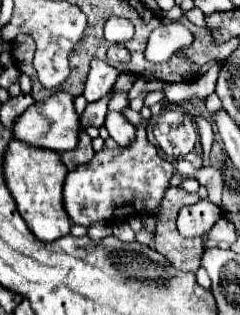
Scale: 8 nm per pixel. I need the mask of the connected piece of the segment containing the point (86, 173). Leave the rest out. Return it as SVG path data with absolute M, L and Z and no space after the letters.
M143 119L137 125L137 137L133 145L121 147L113 139L105 141L105 147L95 153L93 161L85 165L77 165L77 169L69 171L63 183L63 205L65 211L75 225L89 227L97 221L125 219L131 215L155 215L165 191L169 189L169 181L175 175L173 163L161 159L157 149L147 139L149 119Z

